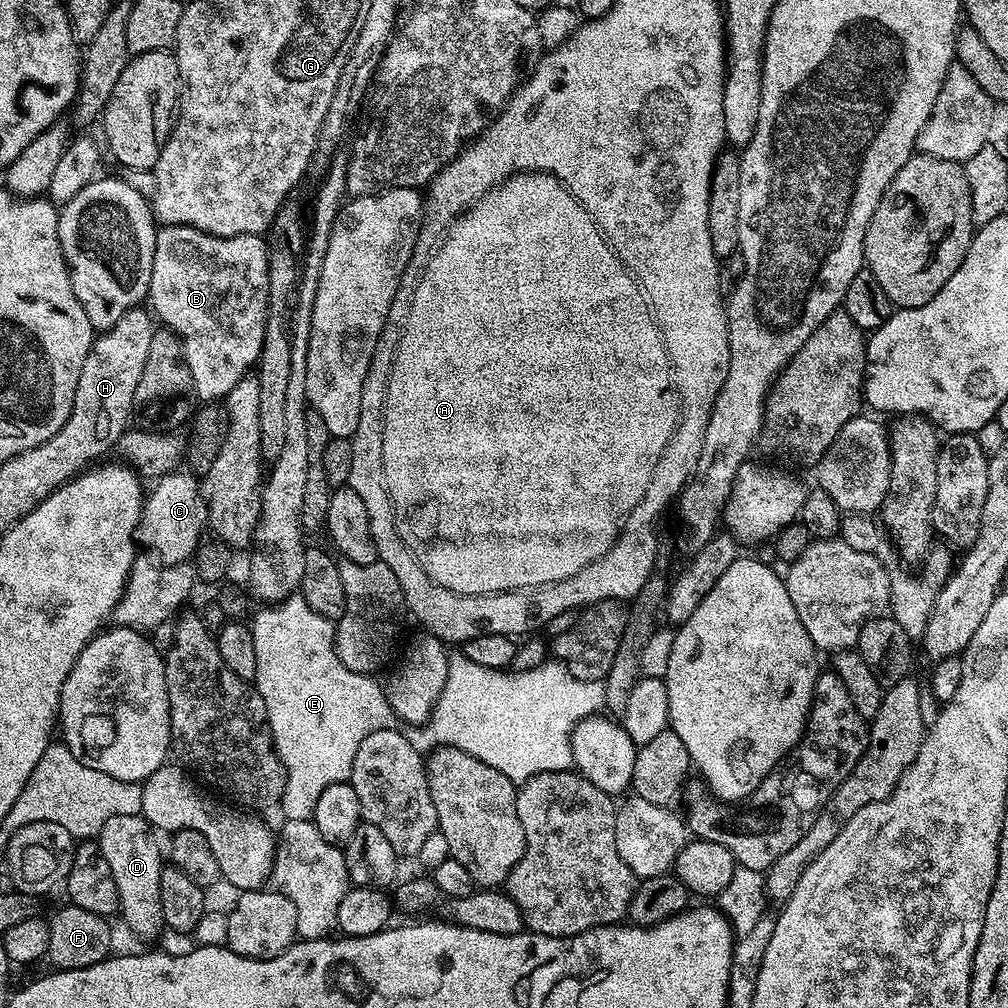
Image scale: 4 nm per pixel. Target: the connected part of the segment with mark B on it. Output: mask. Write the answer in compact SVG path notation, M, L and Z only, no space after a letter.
M184 224L163 225L157 229L154 266L150 270L150 286L146 297L147 303L152 303L153 313L165 327L170 328L180 336L183 342L184 360L190 367L191 381L194 382L195 397L202 402L218 402L228 396L230 390L249 373L249 370L259 360L262 342L265 336L265 322L268 317L269 298L269 254L270 248L267 241L261 235L232 235L214 236L208 235L194 227L186 227Z

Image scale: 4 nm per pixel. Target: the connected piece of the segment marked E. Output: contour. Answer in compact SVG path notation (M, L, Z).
M292 594L280 603L260 609L261 612L250 620L254 651L258 654L254 690L262 702L266 702L272 740L286 770L286 790L278 808L289 820L311 820L314 806L318 806L318 798L322 798L322 790L326 790L326 786L345 783L351 777L354 754L358 754L362 738L374 734L374 730L393 727L392 708L381 681L379 684L371 675L342 666L336 653L333 621L322 618L322 614L314 614L300 595Z

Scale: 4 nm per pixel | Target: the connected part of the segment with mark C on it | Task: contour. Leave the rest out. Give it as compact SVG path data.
M168 473L159 477L152 492L147 493L144 509L140 512L138 540L149 553L163 564L187 563L199 549L202 530L205 531L208 520L203 491L199 479L191 473Z

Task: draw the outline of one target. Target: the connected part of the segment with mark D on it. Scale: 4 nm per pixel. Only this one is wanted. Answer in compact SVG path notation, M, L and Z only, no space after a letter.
M141 815L113 816L98 835L100 852L110 865L118 888L120 918L129 930L140 938L150 940L163 931L161 906L161 870L164 861L153 838L151 827Z

